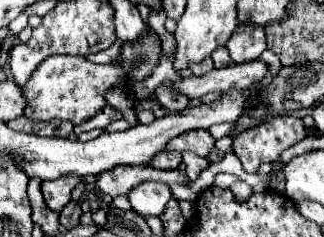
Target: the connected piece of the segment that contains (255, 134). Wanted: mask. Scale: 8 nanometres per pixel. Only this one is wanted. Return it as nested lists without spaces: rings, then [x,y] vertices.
[[[278,115],[266,123],[234,133],[232,151],[238,155],[248,173],[256,173],[262,163],[276,161],[284,149],[292,147],[304,137],[308,137],[308,131],[300,117]]]

